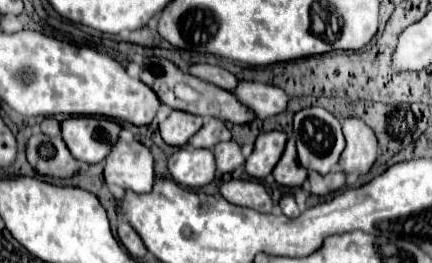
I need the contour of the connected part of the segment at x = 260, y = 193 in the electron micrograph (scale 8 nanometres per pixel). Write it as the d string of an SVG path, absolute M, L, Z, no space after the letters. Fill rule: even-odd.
M231 179L231 181L225 181L219 187L219 191L229 203L237 203L241 207L251 207L251 209L263 211L263 213L271 213L271 209L273 209L273 201L261 183Z

